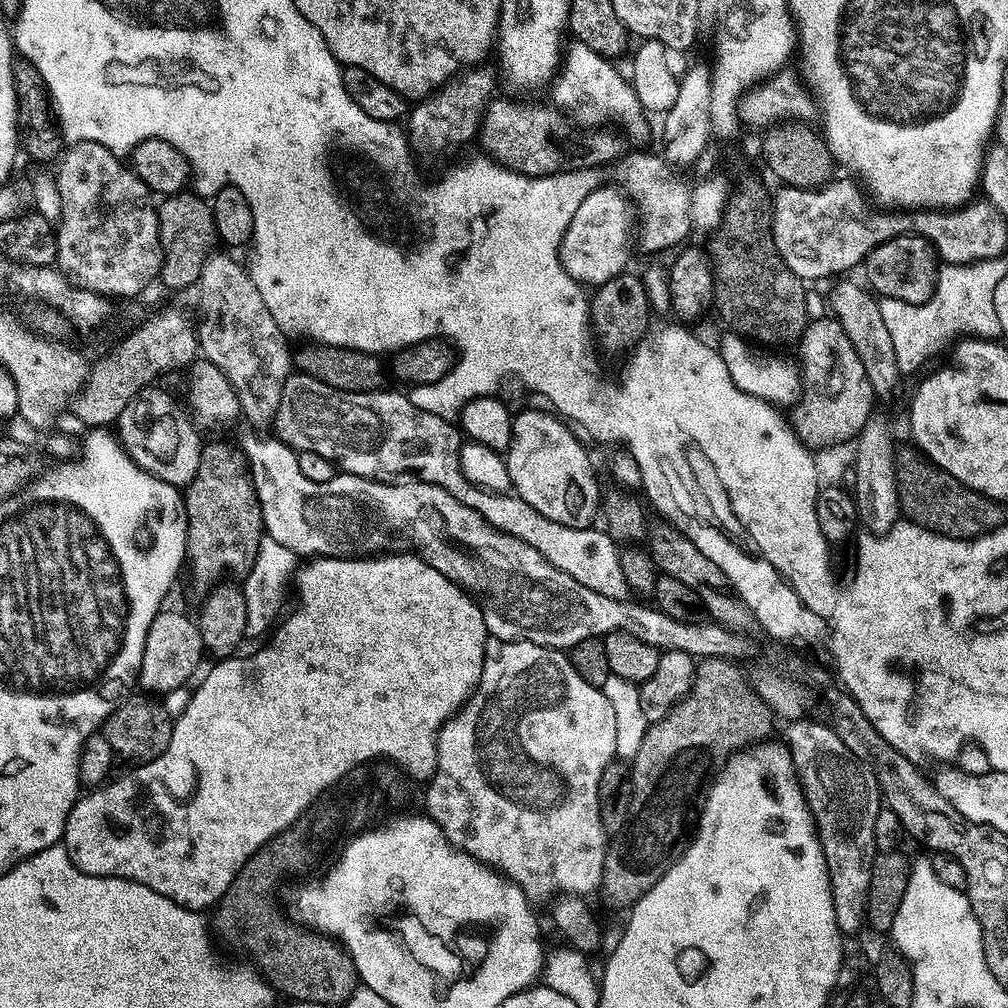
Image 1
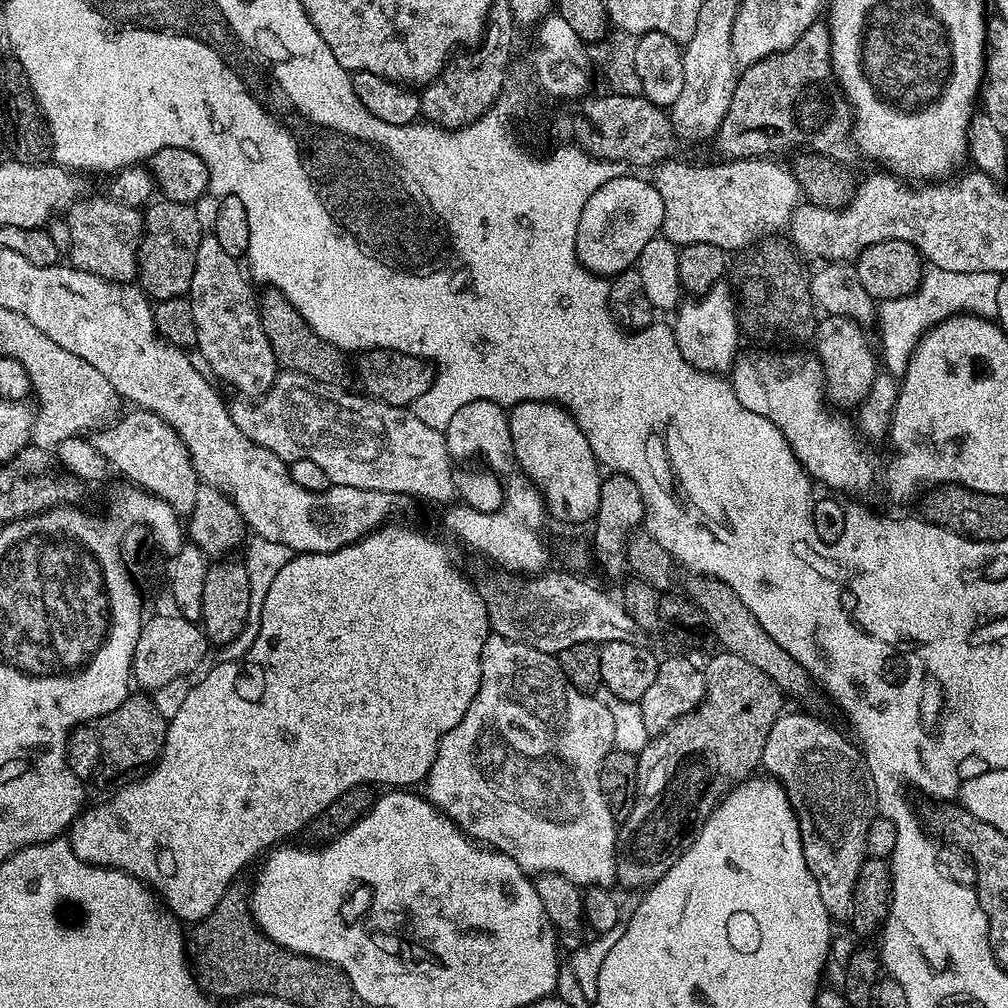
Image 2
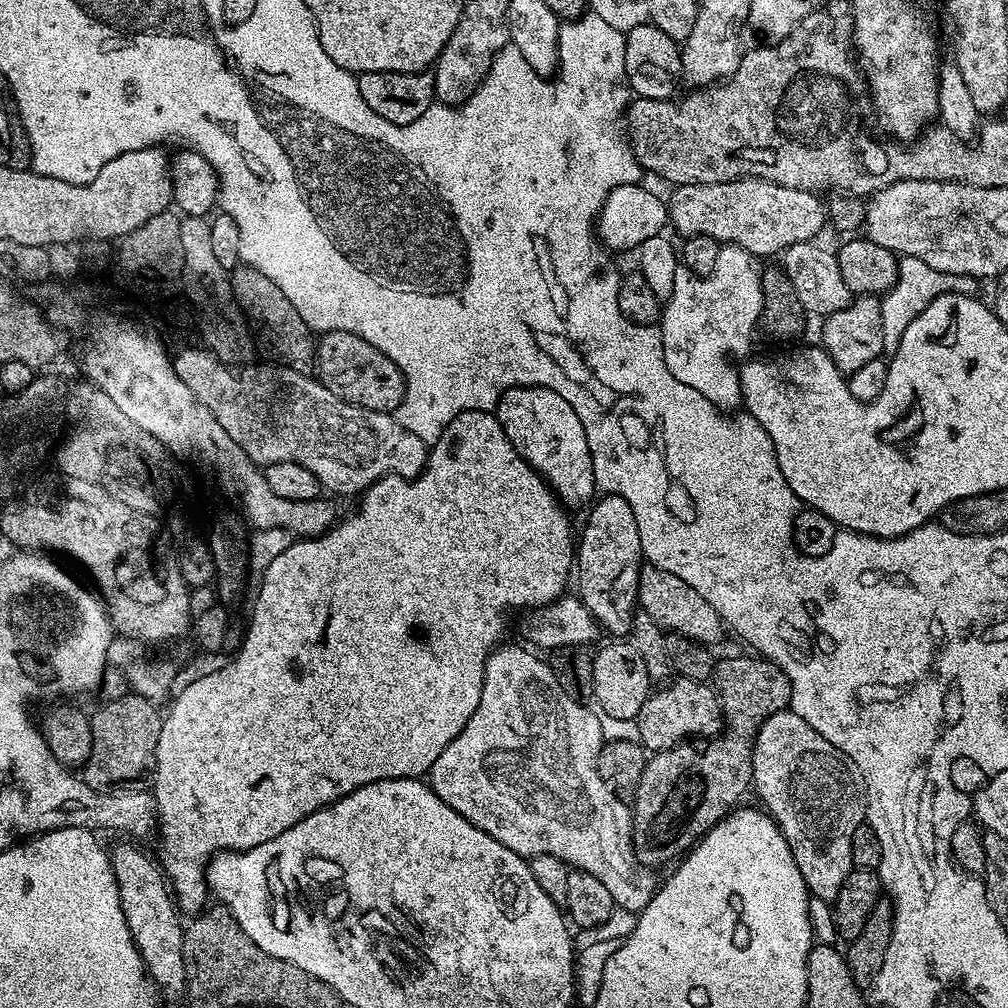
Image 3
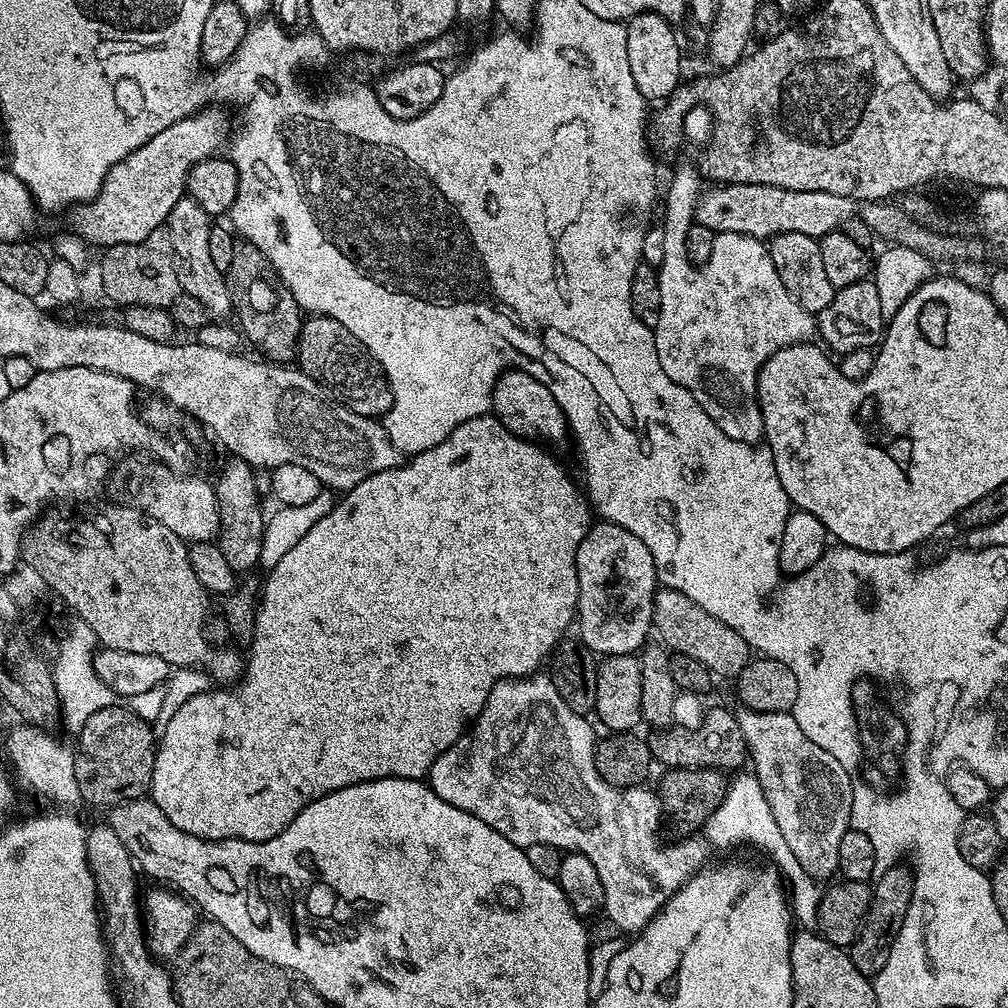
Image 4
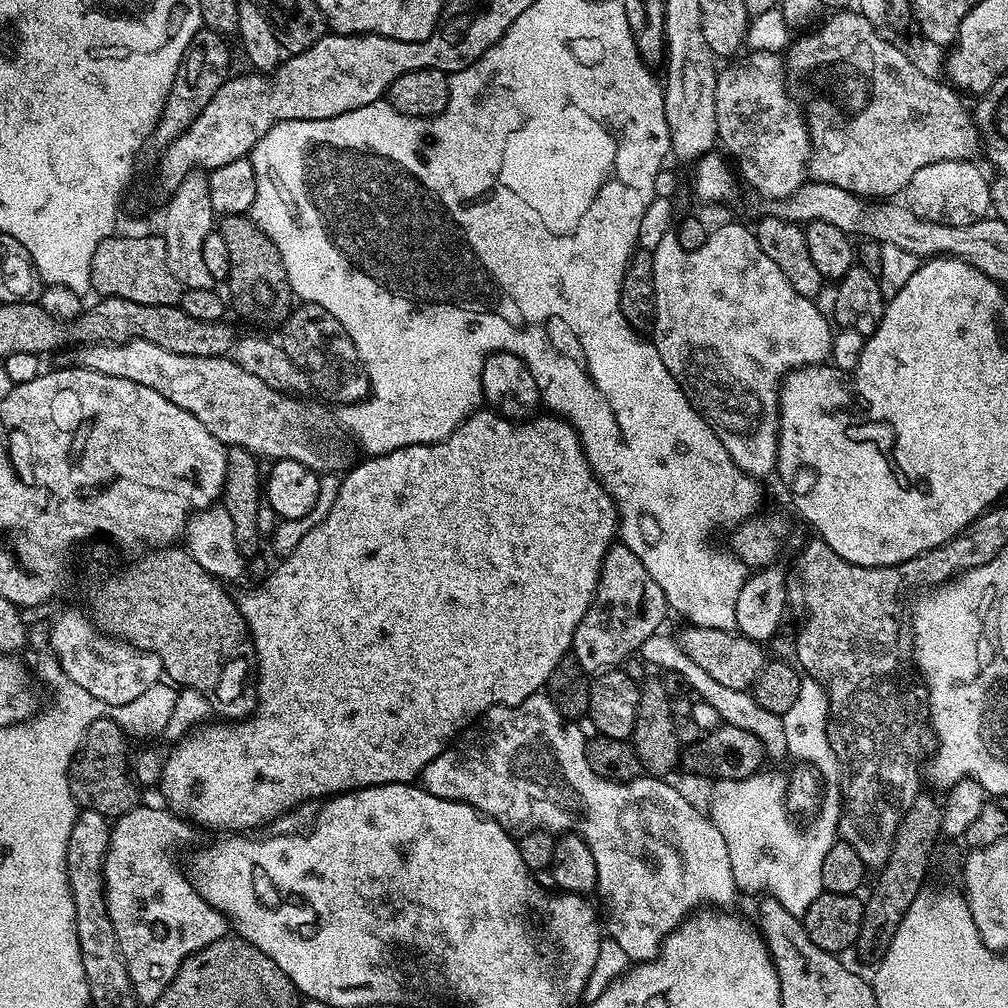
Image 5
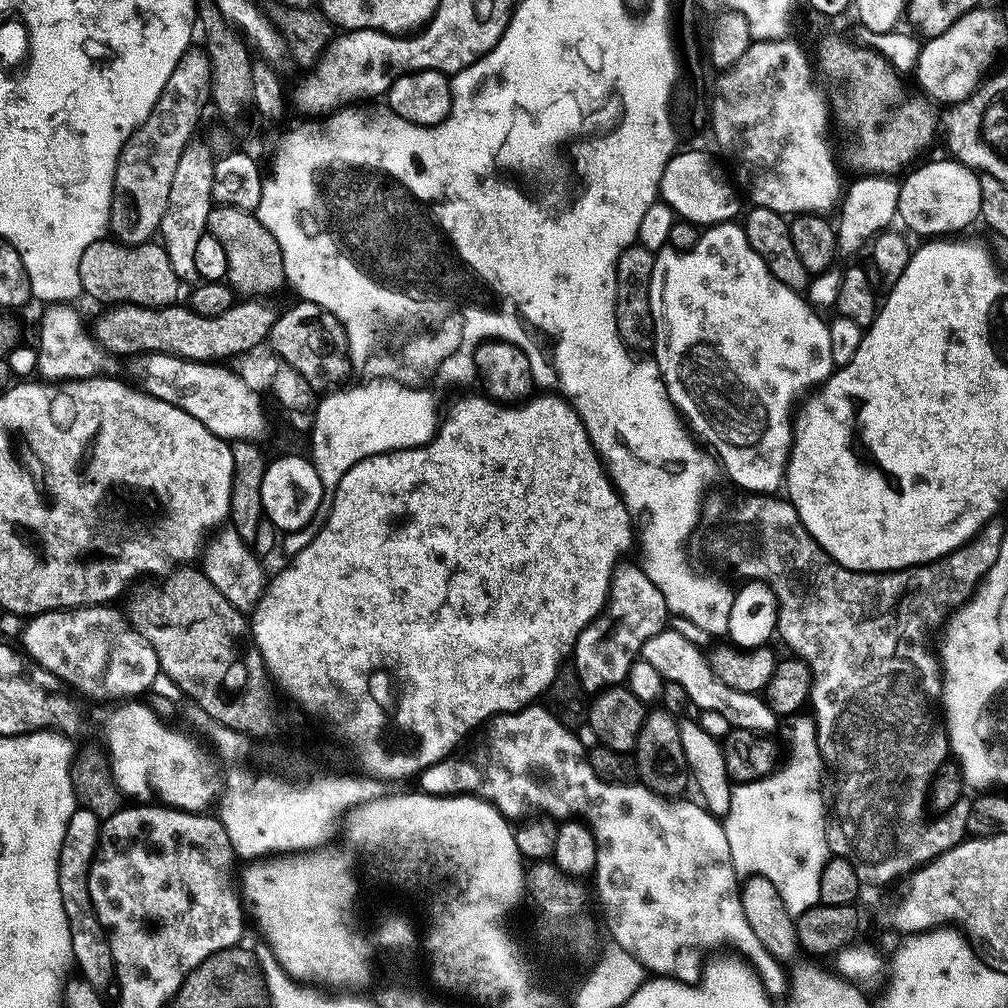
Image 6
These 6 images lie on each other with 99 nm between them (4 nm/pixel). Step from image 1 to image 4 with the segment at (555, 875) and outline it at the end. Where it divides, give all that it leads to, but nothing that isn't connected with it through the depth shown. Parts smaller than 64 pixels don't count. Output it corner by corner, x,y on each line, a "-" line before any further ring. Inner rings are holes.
540,675
497,682
468,731
432,763
427,783
442,802
474,814
519,848
549,844
565,853
580,853
590,858
605,891
603,915
612,919
614,927
632,932
628,934
639,934
664,907
668,897
709,863
709,845
700,838
680,840
665,848
656,844
656,815
662,812
659,795
647,792
644,786
612,788
596,773
597,733
592,733
581,713
566,706
551,679

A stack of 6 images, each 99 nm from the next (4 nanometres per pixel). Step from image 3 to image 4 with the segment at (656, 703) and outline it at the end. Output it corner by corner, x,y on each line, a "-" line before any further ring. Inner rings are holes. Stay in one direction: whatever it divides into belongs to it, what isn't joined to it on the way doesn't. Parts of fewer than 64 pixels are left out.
712,708
704,716
704,721
697,728
669,727
667,730
653,731
648,740
648,748
652,752
653,761
660,760
669,769
674,768
714,768
717,770
729,770
728,768
745,767
746,760
741,753
746,745
744,735
740,729
740,721
737,713
730,712
726,708

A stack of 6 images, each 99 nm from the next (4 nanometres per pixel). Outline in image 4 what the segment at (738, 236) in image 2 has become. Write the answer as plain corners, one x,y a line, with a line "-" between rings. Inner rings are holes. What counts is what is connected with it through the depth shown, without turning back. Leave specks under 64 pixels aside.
726,184
712,186
709,190
701,191
694,211
695,223
706,226
714,233
733,232
734,234
746,234
755,240
767,241
769,238
793,232
794,234
806,234
817,238
825,236
828,232
835,232
841,226
849,223
850,218
858,208
857,201
839,196
838,194
826,194
818,190
786,190
778,186
766,186
765,184

